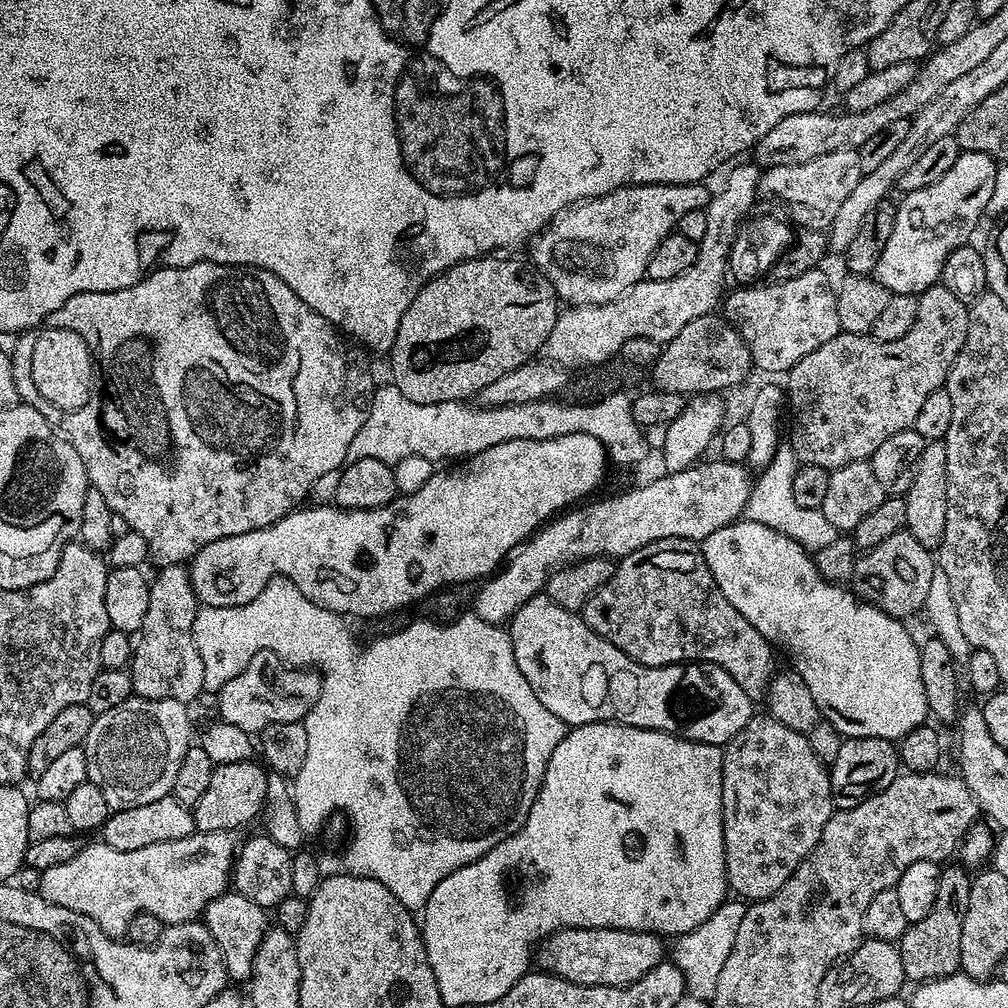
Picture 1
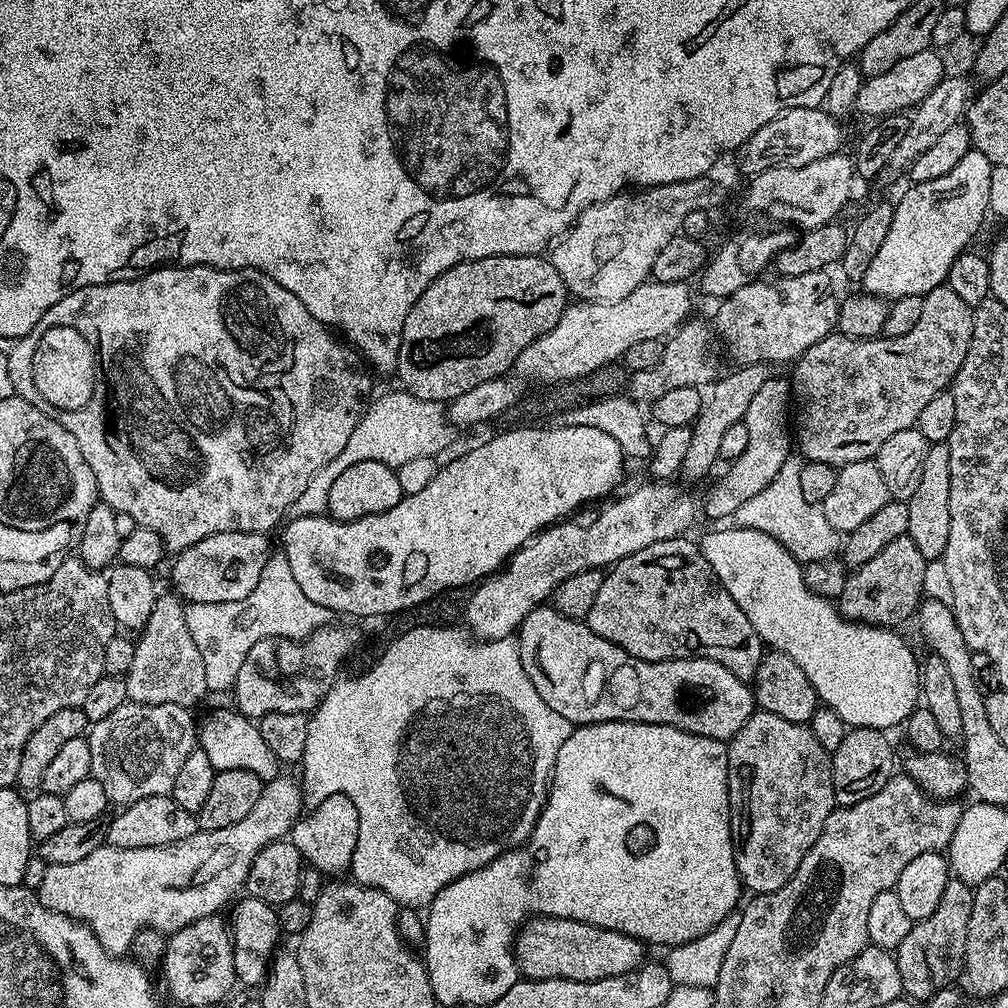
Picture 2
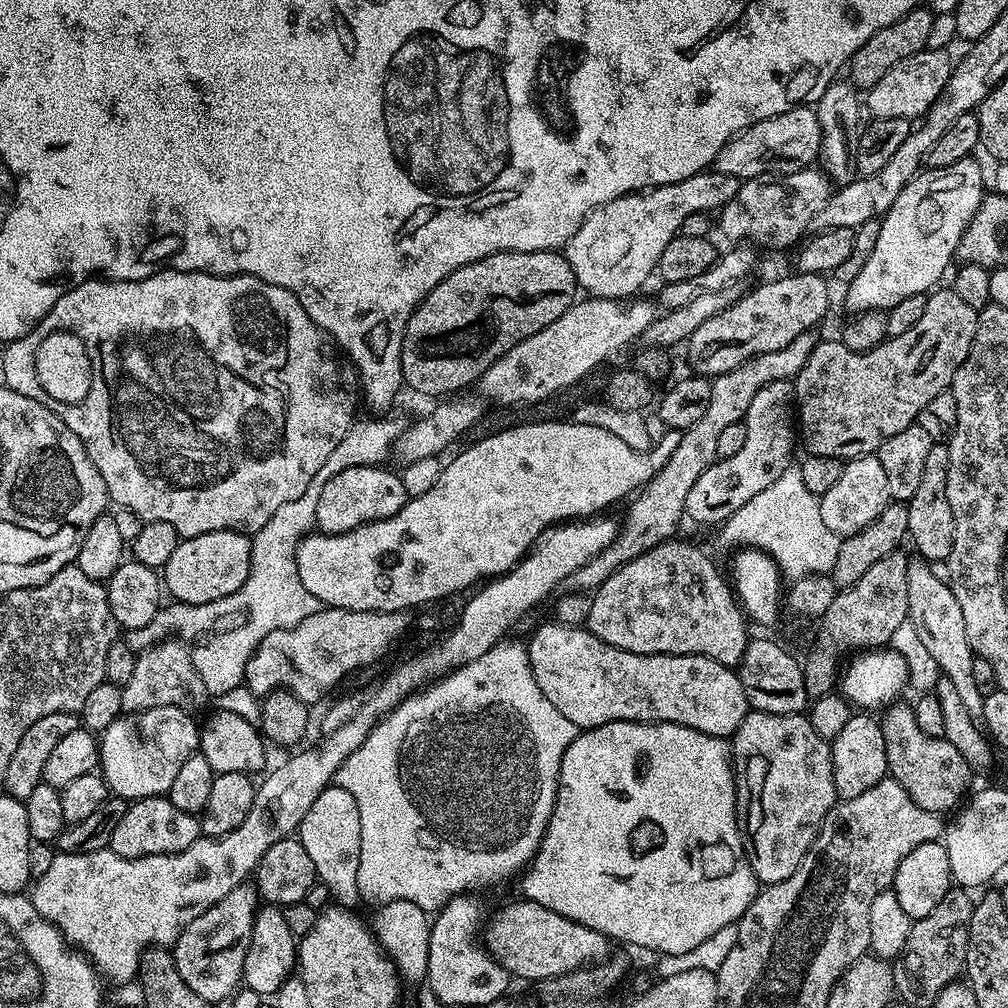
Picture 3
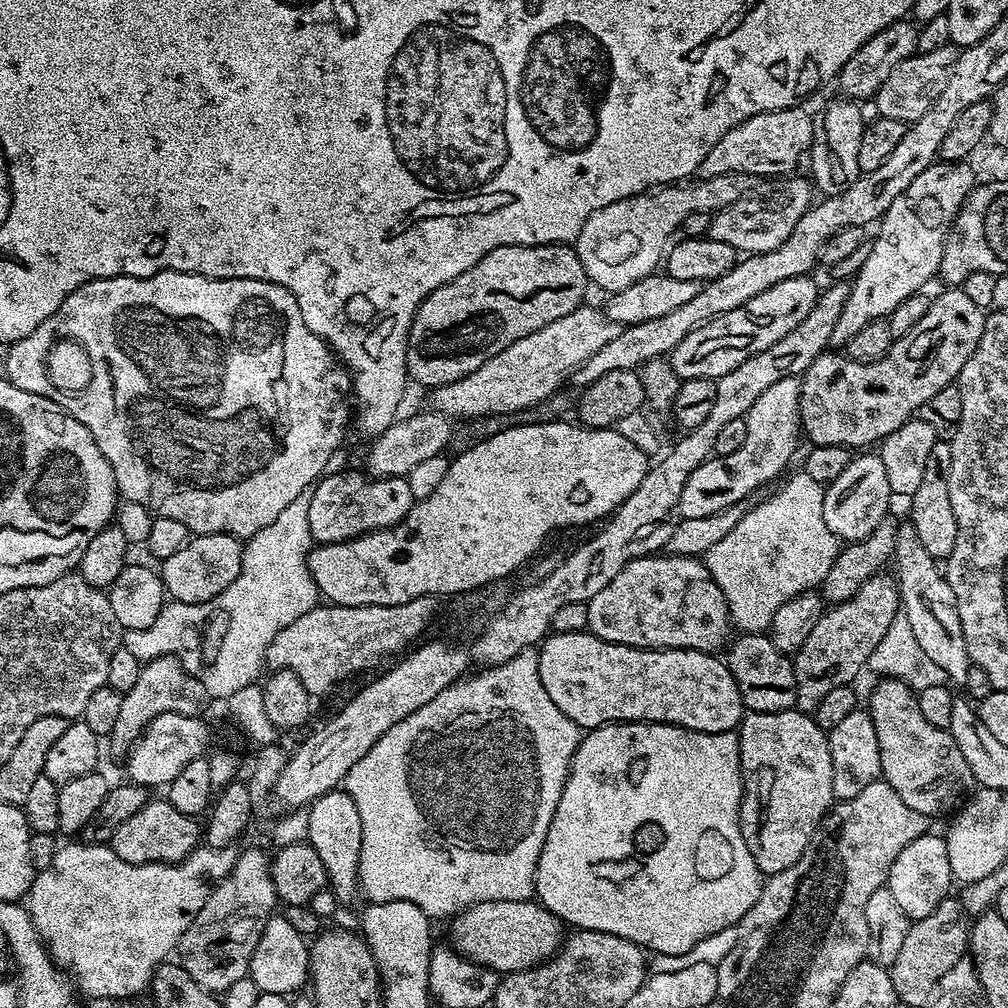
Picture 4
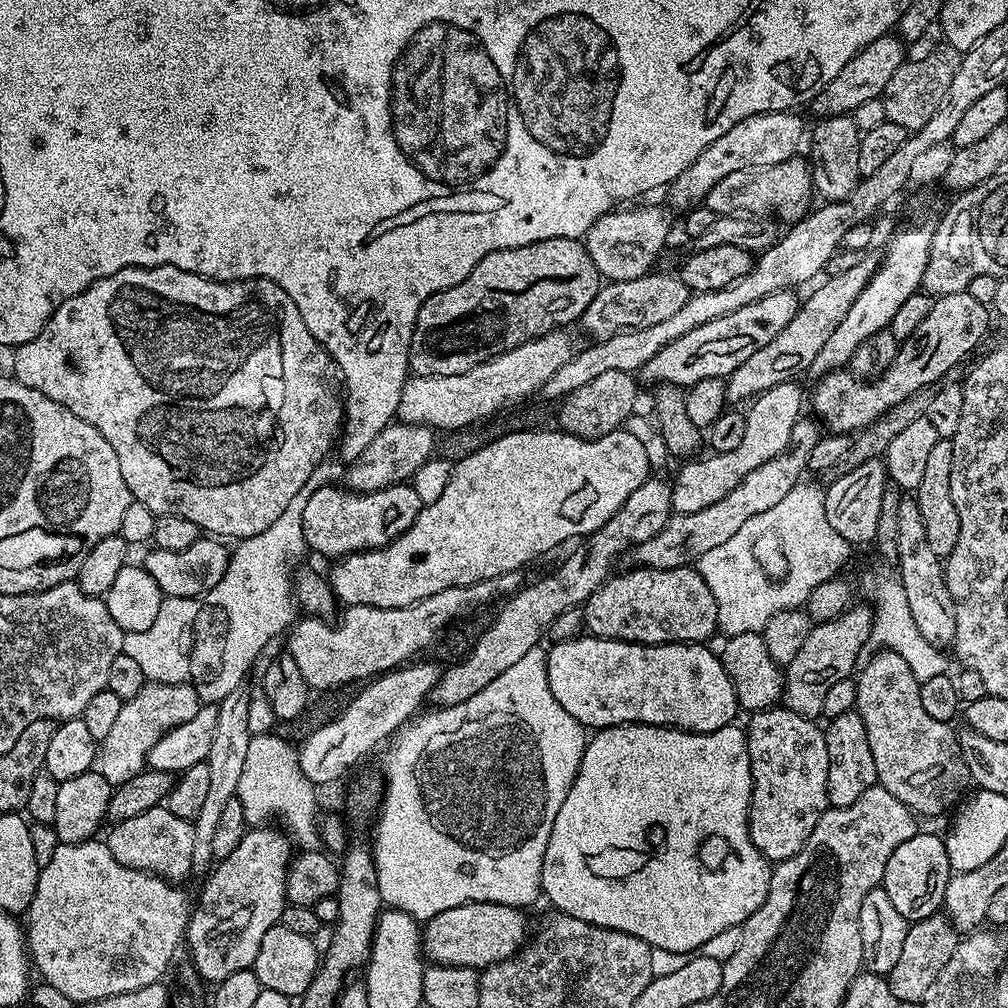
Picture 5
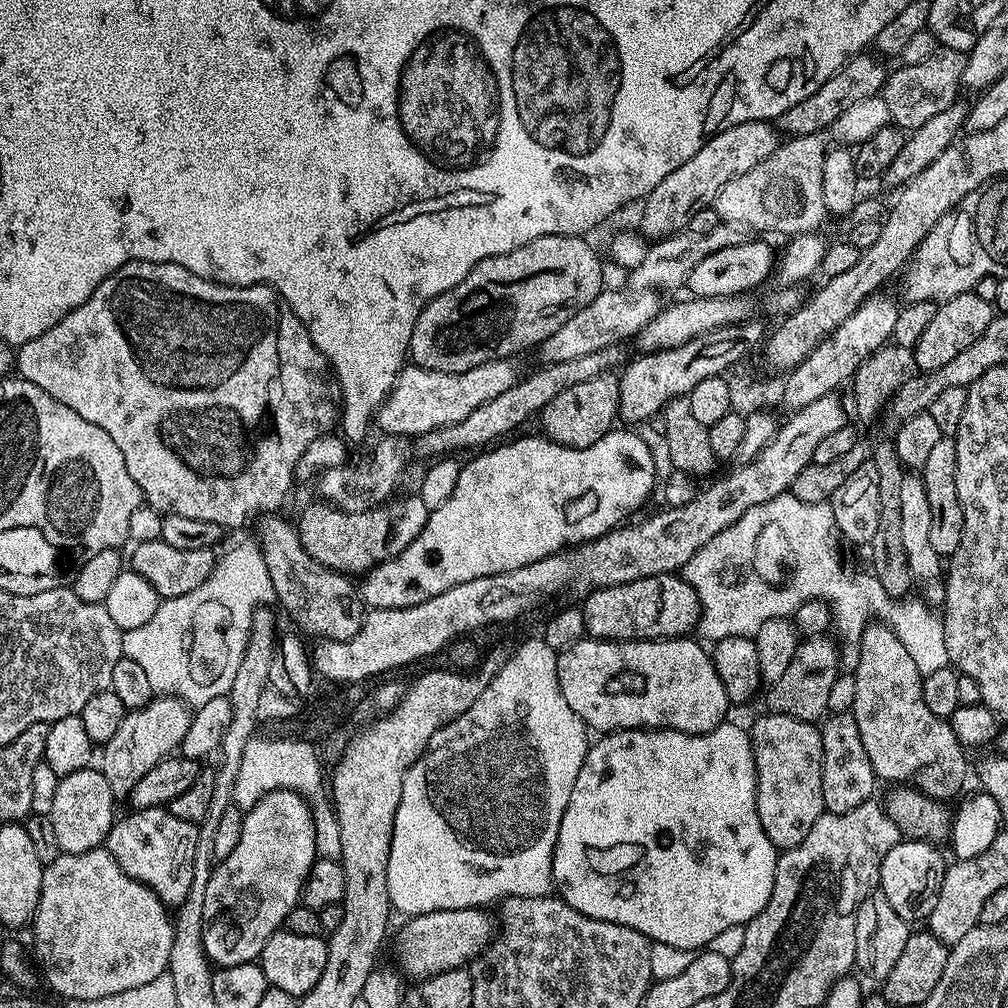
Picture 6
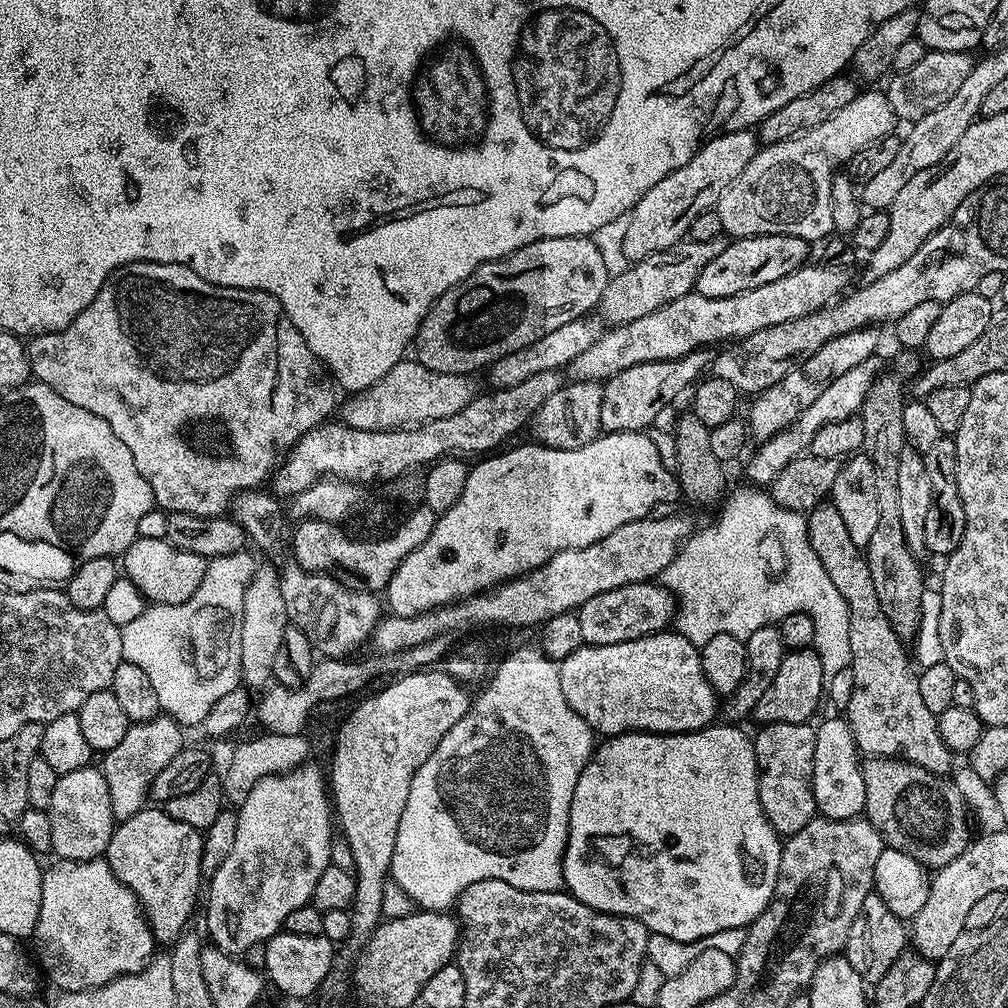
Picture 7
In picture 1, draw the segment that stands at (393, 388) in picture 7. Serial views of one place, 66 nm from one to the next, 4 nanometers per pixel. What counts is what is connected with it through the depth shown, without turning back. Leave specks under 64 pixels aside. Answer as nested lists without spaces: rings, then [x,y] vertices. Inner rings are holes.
[[[755,162],[731,168],[727,169],[728,177],[725,178],[720,193],[717,196],[715,193],[708,201],[706,238],[698,242],[698,258],[694,266],[674,278],[642,279],[633,288],[605,304],[565,307],[557,315],[554,330],[550,330],[550,338],[546,338],[544,343],[542,352],[547,359],[569,370],[587,370],[619,357],[622,346],[630,338],[650,338],[663,346],[676,337],[686,322],[694,322],[694,318],[709,315],[715,309],[712,307],[721,303],[725,291],[726,261],[732,244],[745,223],[744,212],[750,211],[752,203],[758,200],[762,171]]]

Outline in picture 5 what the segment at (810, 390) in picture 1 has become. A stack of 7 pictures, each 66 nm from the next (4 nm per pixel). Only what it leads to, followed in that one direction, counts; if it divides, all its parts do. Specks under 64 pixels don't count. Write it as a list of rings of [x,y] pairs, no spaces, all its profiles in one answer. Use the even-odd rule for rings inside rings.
[[[955,292],[935,297],[930,306],[930,314],[926,314],[918,330],[914,330],[914,334],[910,334],[910,338],[906,338],[901,343],[894,362],[885,372],[881,372],[875,378],[864,379],[853,376],[851,371],[837,370],[828,372],[815,381],[816,389],[812,392],[815,419],[832,434],[855,434],[864,431],[865,428],[871,428],[875,420],[882,418],[882,414],[886,414],[894,406],[898,406],[898,402],[910,398],[915,392],[923,392],[939,385],[947,377],[944,376],[947,372],[954,371],[983,342],[984,335],[988,332],[988,312],[990,316],[989,305],[970,298],[968,292]]]

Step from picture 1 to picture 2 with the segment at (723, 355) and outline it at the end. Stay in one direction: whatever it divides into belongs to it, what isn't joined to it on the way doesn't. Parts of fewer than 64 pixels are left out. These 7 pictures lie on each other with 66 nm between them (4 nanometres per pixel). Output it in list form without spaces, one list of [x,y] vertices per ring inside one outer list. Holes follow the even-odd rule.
[[[695,318],[681,324],[671,336],[667,337],[662,358],[653,368],[632,372],[629,375],[626,385],[627,395],[641,406],[651,406],[658,398],[662,398],[662,394],[678,390],[678,386],[700,388],[711,385],[721,375],[722,367],[720,368],[720,356],[716,353],[717,337],[709,325],[708,328]]]

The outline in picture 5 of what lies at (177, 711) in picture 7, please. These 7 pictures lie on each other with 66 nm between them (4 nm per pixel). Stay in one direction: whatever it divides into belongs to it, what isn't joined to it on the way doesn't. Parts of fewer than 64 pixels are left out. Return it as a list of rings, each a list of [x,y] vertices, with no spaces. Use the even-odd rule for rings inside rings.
[[[315,468],[278,522],[262,534],[239,541],[231,549],[222,582],[202,596],[161,599],[158,618],[150,630],[124,633],[123,655],[134,658],[145,681],[157,684],[191,684],[201,701],[219,702],[245,683],[252,663],[272,640],[272,632],[287,633],[298,605],[294,599],[292,560],[306,552],[302,534],[302,509],[314,490],[324,483]]]

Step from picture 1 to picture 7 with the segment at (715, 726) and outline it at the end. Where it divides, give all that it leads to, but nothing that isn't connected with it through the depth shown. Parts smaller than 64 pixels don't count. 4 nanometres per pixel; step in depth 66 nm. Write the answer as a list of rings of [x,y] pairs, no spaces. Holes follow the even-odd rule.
[[[675,630],[656,632],[652,636],[643,636],[630,642],[618,642],[606,646],[585,646],[574,654],[570,654],[570,658],[559,661],[559,665],[562,694],[566,694],[566,702],[570,702],[570,710],[574,710],[574,714],[578,714],[584,719],[592,727],[593,733],[600,735],[601,732],[601,737],[604,738],[620,736],[624,732],[663,732],[665,734],[670,732],[697,732],[700,728],[709,727],[718,716],[718,697],[716,691],[710,686],[710,682],[706,680],[706,674],[702,672],[699,647],[691,644],[686,637],[681,636]]]

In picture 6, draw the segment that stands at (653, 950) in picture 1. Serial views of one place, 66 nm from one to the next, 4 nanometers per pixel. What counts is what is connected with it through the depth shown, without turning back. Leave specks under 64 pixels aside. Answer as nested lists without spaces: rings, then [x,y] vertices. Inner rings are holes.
[[[483,907],[462,910],[434,910],[430,914],[413,916],[403,921],[396,948],[402,964],[401,971],[409,980],[423,982],[434,974],[446,974],[446,970],[463,968],[484,952],[497,935],[494,916]]]

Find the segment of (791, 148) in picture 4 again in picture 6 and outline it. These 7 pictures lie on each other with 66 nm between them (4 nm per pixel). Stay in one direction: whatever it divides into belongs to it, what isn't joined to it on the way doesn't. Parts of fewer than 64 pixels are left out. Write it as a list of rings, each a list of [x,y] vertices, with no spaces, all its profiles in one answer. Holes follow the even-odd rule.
[[[767,120],[742,122],[717,132],[704,143],[698,154],[694,154],[694,158],[690,158],[690,162],[682,162],[674,174],[666,174],[666,178],[654,186],[642,204],[644,213],[640,216],[639,231],[648,238],[675,236],[685,231],[691,216],[698,210],[715,205],[716,195],[726,182],[746,174],[746,170],[754,170],[754,166],[770,158],[770,154],[774,154],[781,143],[777,129]]]

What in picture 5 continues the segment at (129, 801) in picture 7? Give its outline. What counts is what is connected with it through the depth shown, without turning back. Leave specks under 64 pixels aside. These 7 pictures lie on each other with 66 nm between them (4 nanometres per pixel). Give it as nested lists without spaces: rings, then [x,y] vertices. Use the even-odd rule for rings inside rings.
[[[145,683],[141,692],[134,694],[134,698],[124,701],[122,711],[118,713],[118,719],[115,720],[110,734],[106,734],[106,738],[99,741],[98,770],[106,778],[106,782],[117,786],[129,782],[130,778],[134,778],[135,775],[143,772],[146,768],[146,758],[150,754],[150,750],[155,748],[172,729],[182,726],[182,722],[190,722],[190,718],[194,718],[194,714],[198,714],[201,706],[201,698],[191,684]]]

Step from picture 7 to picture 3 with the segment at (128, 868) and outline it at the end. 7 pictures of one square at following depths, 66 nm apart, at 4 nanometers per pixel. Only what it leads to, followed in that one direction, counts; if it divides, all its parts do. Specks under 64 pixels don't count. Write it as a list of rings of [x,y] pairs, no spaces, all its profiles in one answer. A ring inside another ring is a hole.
[[[167,795],[147,796],[127,805],[121,821],[114,827],[110,851],[126,858],[174,854],[186,850],[186,846],[201,839],[201,836],[199,815],[191,816],[186,814],[186,810],[178,810]]]

